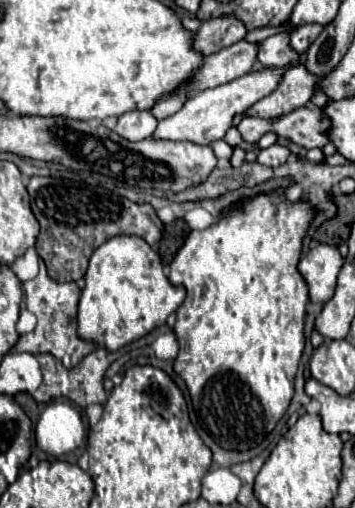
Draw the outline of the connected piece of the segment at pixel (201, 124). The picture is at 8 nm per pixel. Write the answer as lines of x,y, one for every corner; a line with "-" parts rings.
262,67
258,71
250,71
242,77
226,83
226,85
218,85
214,89
192,93
178,113
174,113
172,117
166,117
158,123
154,137
170,139
170,141
192,141
198,145
208,145
216,139
222,139
226,135
226,131
232,127
232,121
236,115
248,111
254,103
258,103
260,99
264,99
278,87
286,69
288,67

